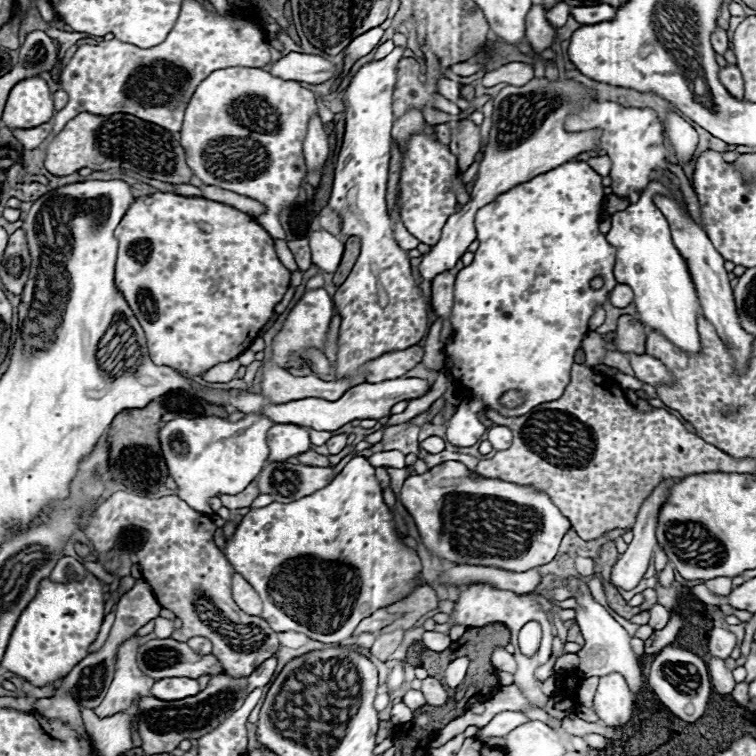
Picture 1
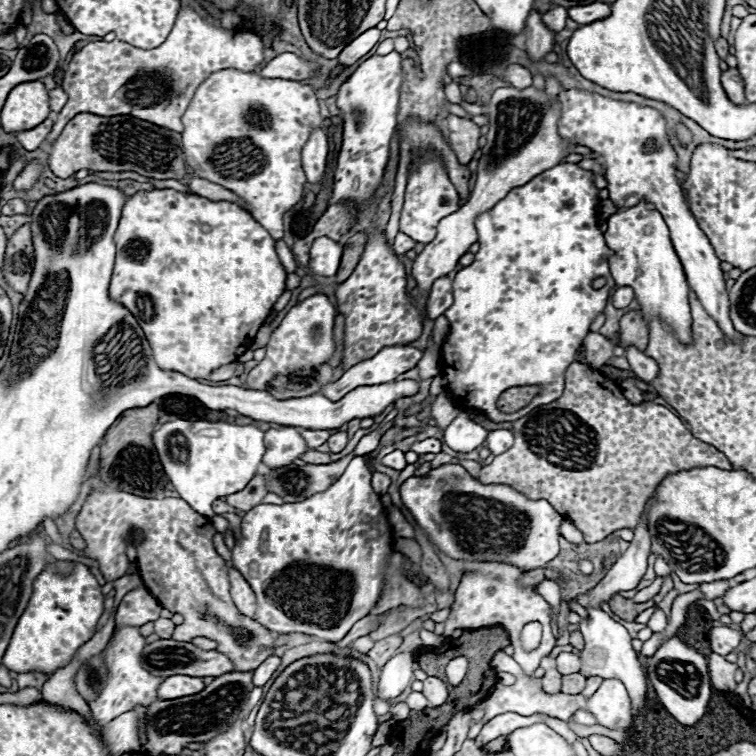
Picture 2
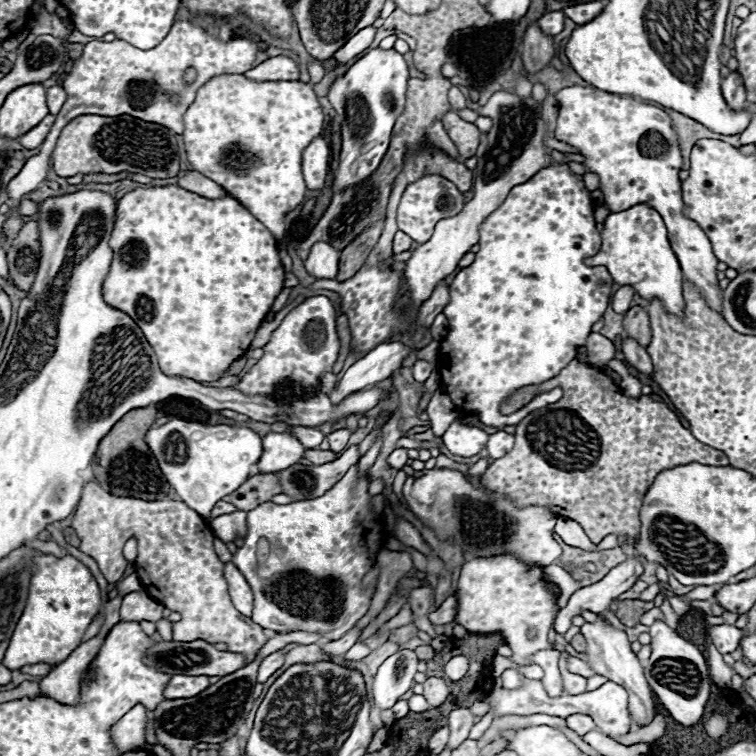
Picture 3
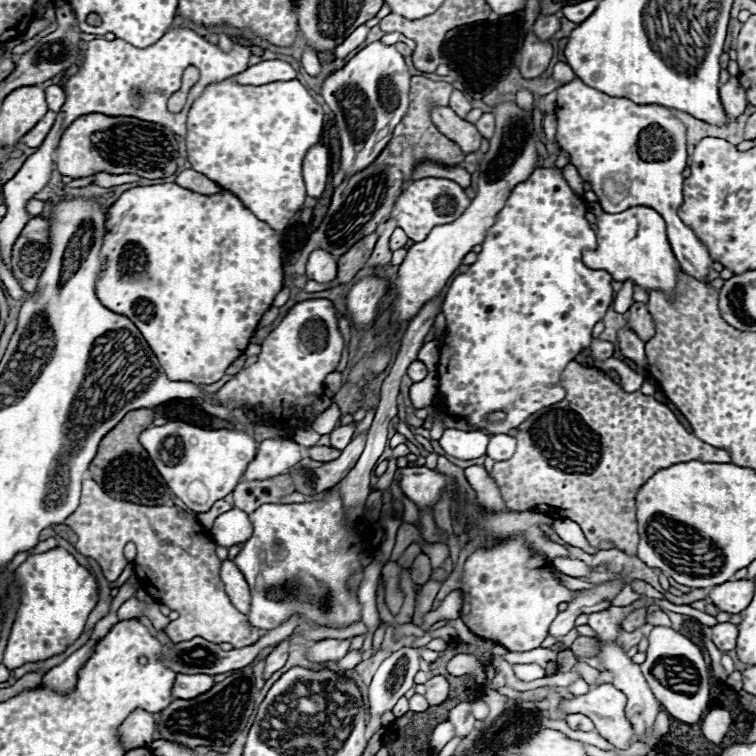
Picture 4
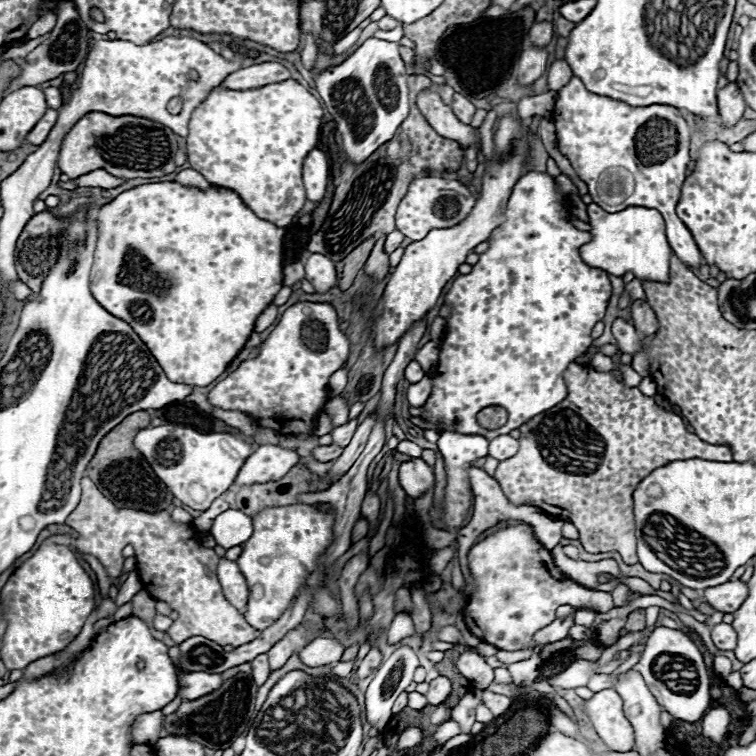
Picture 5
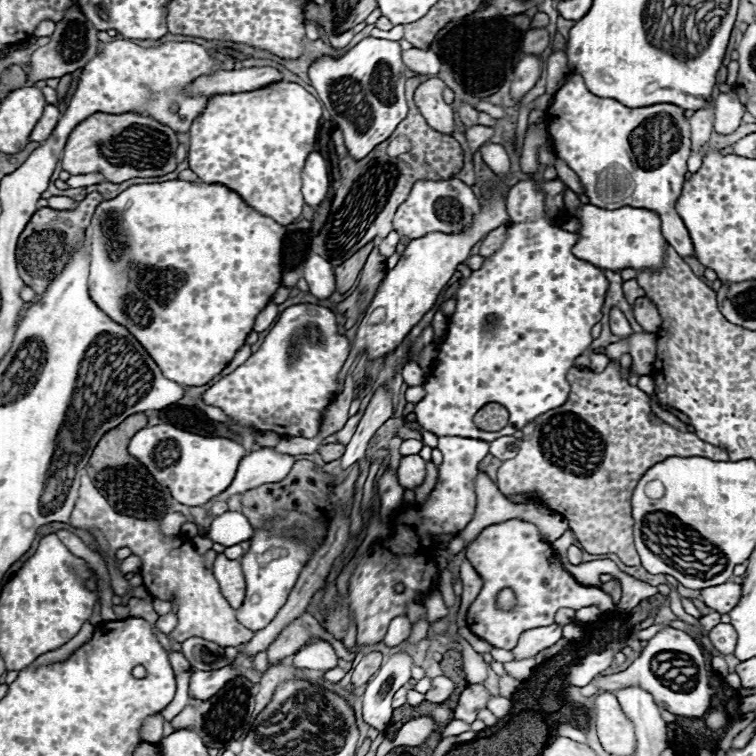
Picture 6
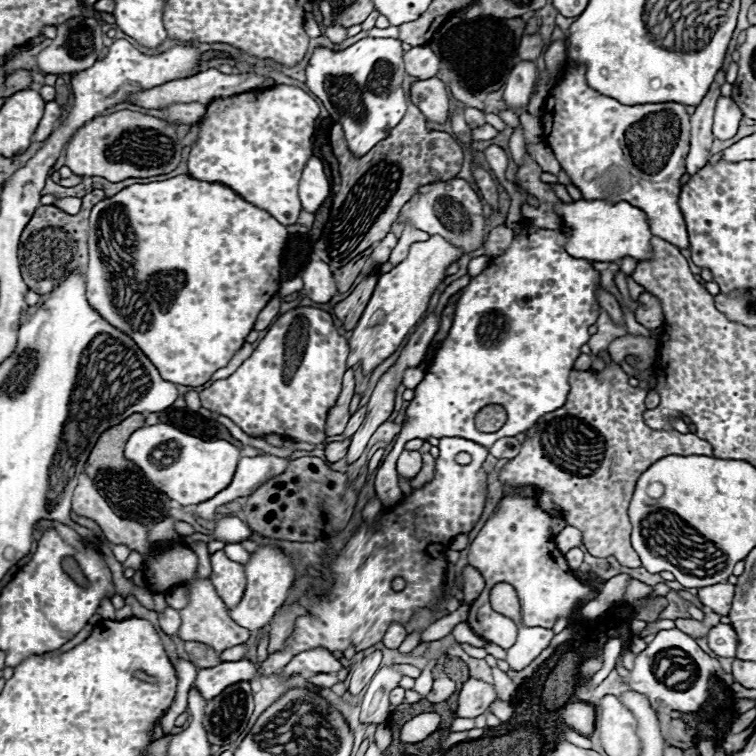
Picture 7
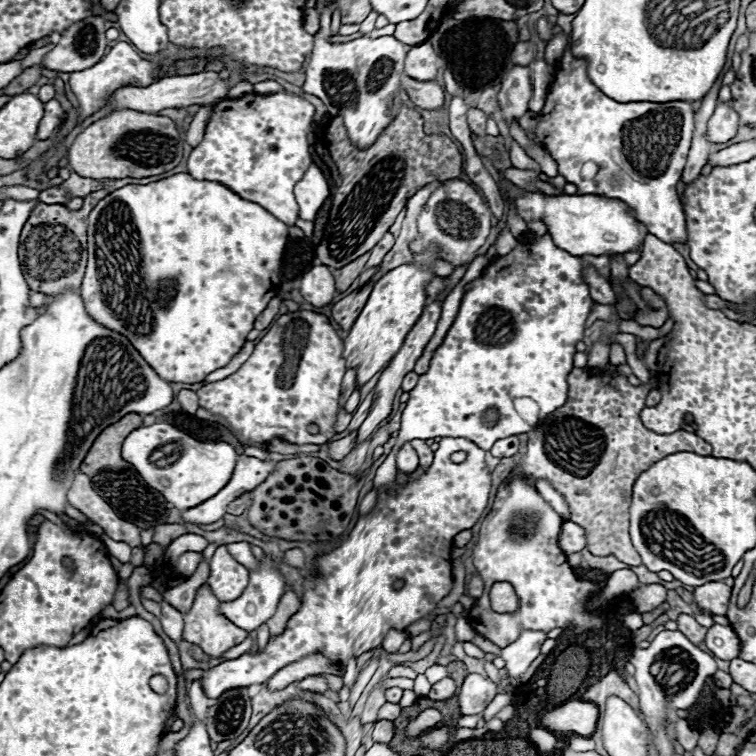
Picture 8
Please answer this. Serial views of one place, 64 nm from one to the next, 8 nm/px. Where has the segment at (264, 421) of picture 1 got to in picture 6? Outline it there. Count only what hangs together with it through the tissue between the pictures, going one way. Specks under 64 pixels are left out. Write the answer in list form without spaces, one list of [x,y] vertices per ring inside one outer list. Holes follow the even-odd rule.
[[[158,424],[158,426],[138,430],[130,440],[128,450],[132,456],[138,456],[142,464],[146,464],[154,480],[158,480],[162,486],[170,490],[174,500],[186,506],[206,506],[214,496],[224,492],[232,484],[240,460],[246,456],[244,446],[236,440],[222,438],[222,436],[198,436],[186,430],[174,428],[170,424]],[[164,440],[172,440],[174,450],[178,450],[178,460],[172,466],[158,468],[154,462],[154,450]]]

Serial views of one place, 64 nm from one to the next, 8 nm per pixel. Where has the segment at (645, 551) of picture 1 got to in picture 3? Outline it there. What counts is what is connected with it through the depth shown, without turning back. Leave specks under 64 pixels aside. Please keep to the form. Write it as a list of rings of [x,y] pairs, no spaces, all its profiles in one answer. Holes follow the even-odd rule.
[[[634,550],[634,554],[630,554],[628,560],[614,566],[600,582],[576,590],[570,596],[568,604],[560,608],[554,622],[554,630],[558,634],[566,634],[566,630],[572,626],[572,616],[578,616],[582,610],[590,610],[596,614],[604,612],[614,598],[618,598],[622,592],[634,586],[642,572],[644,572],[642,556]]]

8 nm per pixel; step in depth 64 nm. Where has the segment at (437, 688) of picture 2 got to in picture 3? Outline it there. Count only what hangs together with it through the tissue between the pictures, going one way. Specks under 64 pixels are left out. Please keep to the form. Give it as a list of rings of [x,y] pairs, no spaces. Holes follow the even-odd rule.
[[[432,676],[432,678],[428,678],[428,680],[424,682],[424,698],[428,700],[428,704],[430,704],[432,708],[440,706],[440,704],[446,700],[448,694],[450,694],[448,684],[446,684],[442,678]]]

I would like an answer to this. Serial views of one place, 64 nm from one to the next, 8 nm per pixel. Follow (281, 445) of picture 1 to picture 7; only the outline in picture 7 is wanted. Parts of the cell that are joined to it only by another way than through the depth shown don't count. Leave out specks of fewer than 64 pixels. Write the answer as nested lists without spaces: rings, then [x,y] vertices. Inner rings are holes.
[[[258,454],[258,456],[244,456],[238,462],[236,474],[230,482],[228,488],[224,488],[222,492],[218,492],[218,496],[194,506],[194,514],[210,520],[216,514],[216,508],[232,502],[240,496],[248,496],[250,492],[254,492],[254,488],[266,484],[268,480],[280,476],[286,468],[288,468],[290,458],[278,458],[272,454]]]

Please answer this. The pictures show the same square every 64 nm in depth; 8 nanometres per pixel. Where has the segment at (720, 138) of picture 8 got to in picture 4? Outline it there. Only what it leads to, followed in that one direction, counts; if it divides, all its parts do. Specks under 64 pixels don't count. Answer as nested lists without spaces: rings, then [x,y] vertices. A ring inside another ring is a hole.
[[[732,76],[726,84],[720,86],[720,100],[722,100],[724,110],[726,110],[726,114],[730,118],[738,118],[744,112],[744,108],[748,106],[748,102],[746,102],[744,88],[740,86],[740,82],[738,82],[736,76]]]

